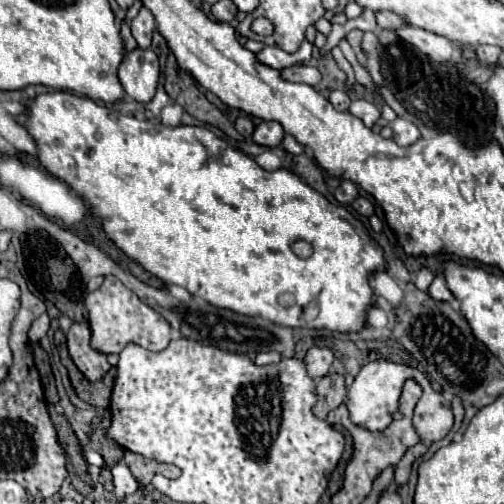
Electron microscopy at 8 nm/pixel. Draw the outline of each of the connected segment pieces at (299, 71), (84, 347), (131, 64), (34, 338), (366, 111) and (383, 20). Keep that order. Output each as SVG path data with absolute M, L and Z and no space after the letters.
M292 65L280 71L284 81L294 81L294 83L306 83L306 85L318 85L320 83L320 71L310 67L310 65Z
M74 323L68 331L68 351L76 367L84 373L88 381L98 381L110 369L106 355L90 347L90 327L88 323Z
M152 49L128 51L118 67L118 81L128 97L138 103L148 103L160 79L158 57Z
M44 313L44 315L40 315L40 317L32 323L32 327L30 327L30 331L28 331L30 341L32 341L32 343L38 343L42 337L46 337L48 327L50 327L50 317Z
M352 101L350 109L348 109L354 117L358 117L366 127L372 127L378 119L380 119L380 107L376 103L370 103L370 101Z
M376 11L376 21L380 29L394 29L394 31L400 29L402 25L408 25L406 17L400 17L392 11Z

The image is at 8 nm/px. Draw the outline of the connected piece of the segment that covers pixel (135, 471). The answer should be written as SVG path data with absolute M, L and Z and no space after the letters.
M126 451L124 453L124 463L132 471L132 475L140 483L140 487L146 487L152 481L152 477L154 477L156 471L164 471L164 467L160 463L150 461L150 459L144 459L142 455L132 453L132 451Z

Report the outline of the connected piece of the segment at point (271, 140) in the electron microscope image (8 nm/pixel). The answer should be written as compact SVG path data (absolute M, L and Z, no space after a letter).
M262 121L262 123L254 129L252 139L254 139L254 143L258 143L258 145L264 145L264 147L274 149L274 147L278 147L278 145L282 143L282 139L284 139L284 129L282 129L282 125L280 125L278 121Z

